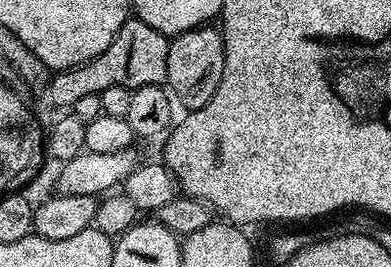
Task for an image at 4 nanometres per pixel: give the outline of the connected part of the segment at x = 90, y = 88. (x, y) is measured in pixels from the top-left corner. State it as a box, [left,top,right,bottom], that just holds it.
[46,19,169,111]

